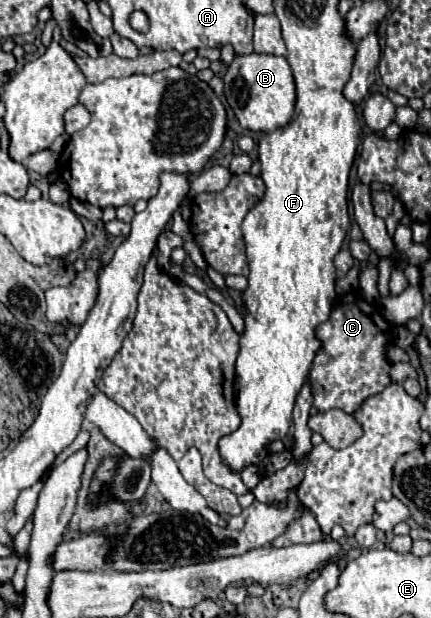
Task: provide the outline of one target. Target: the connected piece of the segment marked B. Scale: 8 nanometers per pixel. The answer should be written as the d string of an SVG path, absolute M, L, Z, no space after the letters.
M265 53L235 57L233 63L227 67L223 83L225 83L227 103L231 105L243 129L267 133L291 121L295 109L295 81L285 57L265 55Z

